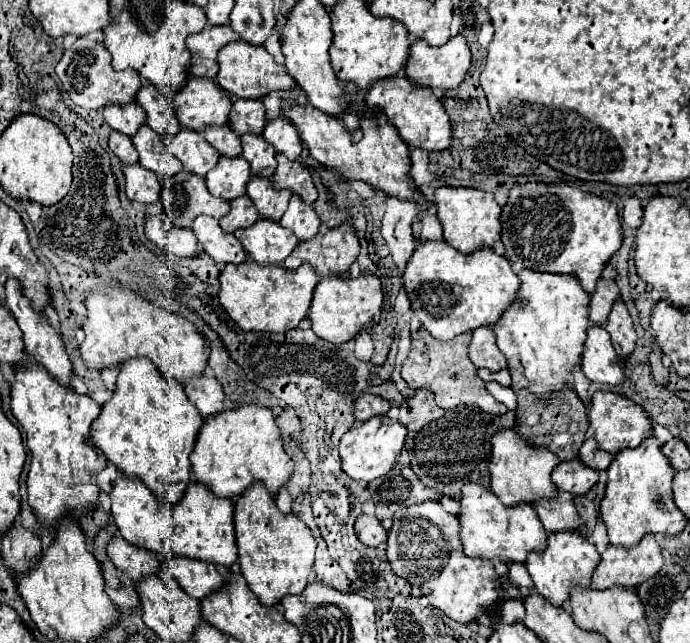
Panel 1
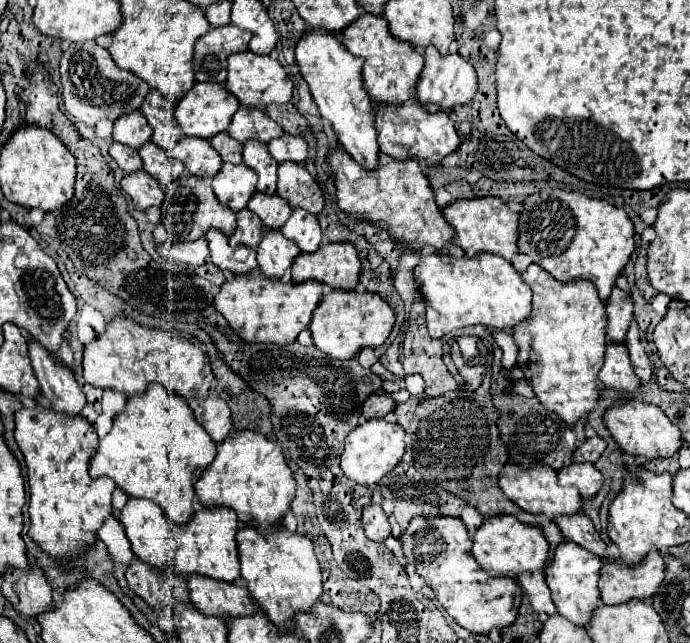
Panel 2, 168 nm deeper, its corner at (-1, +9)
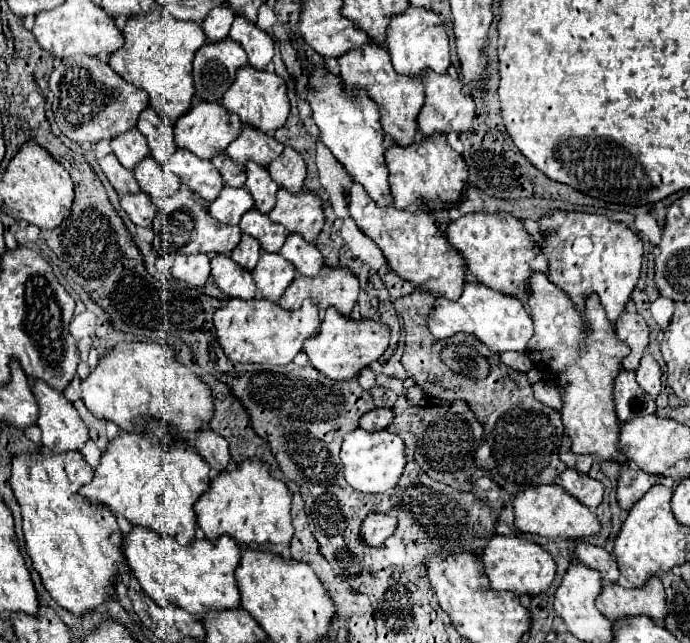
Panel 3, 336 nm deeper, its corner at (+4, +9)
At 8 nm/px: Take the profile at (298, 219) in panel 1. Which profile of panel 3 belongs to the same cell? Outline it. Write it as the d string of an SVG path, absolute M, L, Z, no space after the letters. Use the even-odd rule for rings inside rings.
M287 236L281 252L287 262L291 262L301 276L317 276L323 268L323 256L315 244L307 244L299 236Z

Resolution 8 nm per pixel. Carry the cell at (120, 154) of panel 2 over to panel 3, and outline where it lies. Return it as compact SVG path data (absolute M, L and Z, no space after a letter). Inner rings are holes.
M113 154L101 158L99 166L105 172L107 180L111 182L111 186L117 190L117 194L123 196L123 194L137 194L139 192L139 184L135 182L133 172L127 170L127 168L123 168Z

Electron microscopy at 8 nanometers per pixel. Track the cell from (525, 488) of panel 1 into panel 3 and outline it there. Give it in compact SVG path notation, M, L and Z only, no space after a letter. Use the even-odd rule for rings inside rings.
M547 484L547 486L537 486L537 488L527 488L513 498L515 506L515 530L523 534L539 534L549 540L587 540L595 534L599 534L601 524L597 516L579 500L571 498L563 488L557 484Z

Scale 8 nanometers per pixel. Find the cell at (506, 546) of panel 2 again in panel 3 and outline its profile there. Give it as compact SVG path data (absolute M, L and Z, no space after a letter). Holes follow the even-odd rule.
M493 536L487 544L487 548L481 554L485 574L491 582L491 590L495 592L513 592L513 594L527 594L527 596L539 596L547 592L551 586L557 564L551 558L549 552L545 552L539 544L531 544L517 536Z

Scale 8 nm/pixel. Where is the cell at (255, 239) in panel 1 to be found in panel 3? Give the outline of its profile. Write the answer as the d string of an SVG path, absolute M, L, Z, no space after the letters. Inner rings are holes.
M263 252L259 264L253 270L253 280L257 284L257 292L261 298L279 302L279 296L287 290L291 280L295 278L295 268L279 254Z

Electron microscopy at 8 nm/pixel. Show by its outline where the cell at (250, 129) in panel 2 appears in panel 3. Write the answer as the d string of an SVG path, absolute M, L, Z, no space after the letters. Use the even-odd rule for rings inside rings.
M243 126L241 134L237 140L233 140L227 148L227 156L235 160L235 164L247 164L247 162L257 162L263 168L271 164L271 160L279 158L283 154L283 144L279 144L273 136L259 132L257 128Z

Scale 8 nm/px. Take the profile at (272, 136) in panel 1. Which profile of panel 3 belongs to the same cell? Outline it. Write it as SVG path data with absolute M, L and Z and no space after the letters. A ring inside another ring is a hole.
M285 148L285 152L269 164L267 172L271 174L271 178L275 180L275 184L287 192L299 194L299 190L303 188L303 180L305 180L305 164L299 152L295 152L293 148Z

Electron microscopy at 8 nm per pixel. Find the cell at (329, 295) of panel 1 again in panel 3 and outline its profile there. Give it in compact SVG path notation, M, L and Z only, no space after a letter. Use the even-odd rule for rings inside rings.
M335 308L325 310L321 322L321 332L305 342L305 354L315 370L331 380L353 380L361 374L363 368L377 362L389 346L389 328L375 320L347 320Z

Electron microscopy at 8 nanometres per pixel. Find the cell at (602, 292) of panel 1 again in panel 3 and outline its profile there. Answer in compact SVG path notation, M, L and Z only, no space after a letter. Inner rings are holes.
M625 312L619 318L619 322L615 324L615 332L617 332L619 340L623 340L631 346L631 356L627 356L623 360L623 368L635 372L635 368L639 368L641 356L645 354L645 350L649 346L649 328L639 314Z

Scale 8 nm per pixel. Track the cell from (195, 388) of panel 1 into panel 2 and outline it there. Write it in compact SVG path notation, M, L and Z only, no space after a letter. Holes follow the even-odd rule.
M210 394L208 398L192 396L188 404L196 420L200 420L200 424L214 442L220 442L228 436L228 432L232 430L232 420L230 420L228 402L224 398L220 398L218 394Z

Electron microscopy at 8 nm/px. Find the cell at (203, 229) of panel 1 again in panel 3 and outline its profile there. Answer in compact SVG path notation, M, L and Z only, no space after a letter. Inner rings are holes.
M217 254L211 258L211 278L219 286L219 290L229 298L251 300L257 296L253 276L247 270L233 264L229 256Z

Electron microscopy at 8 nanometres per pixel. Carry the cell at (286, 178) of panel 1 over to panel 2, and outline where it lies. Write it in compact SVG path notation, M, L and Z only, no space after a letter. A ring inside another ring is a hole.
M280 164L278 166L278 196L290 202L290 206L304 208L318 214L324 208L324 196L316 180L308 174L304 164Z

